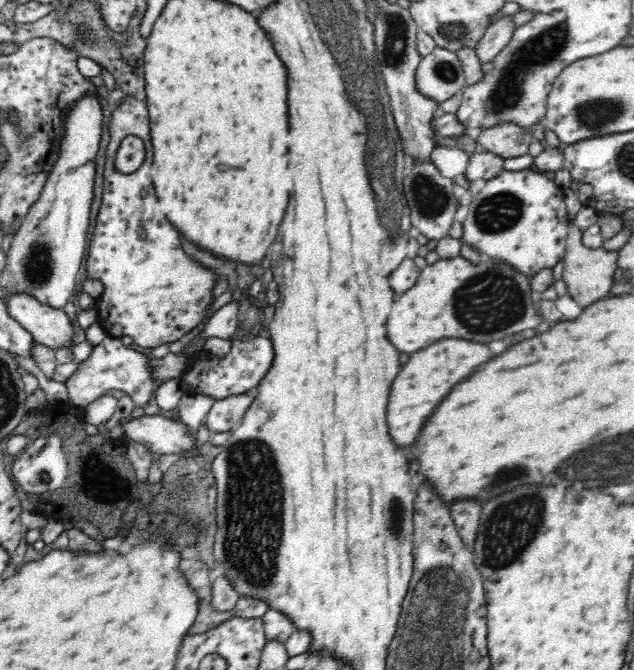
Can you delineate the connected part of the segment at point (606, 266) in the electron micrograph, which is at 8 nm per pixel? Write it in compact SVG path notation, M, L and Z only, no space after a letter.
M569 223L567 248L563 259L564 269L562 280L566 285L568 296L580 307L588 306L604 297L609 296L612 284L612 274L618 260L618 250L607 252L604 248L588 249L582 243L582 232L572 223Z

